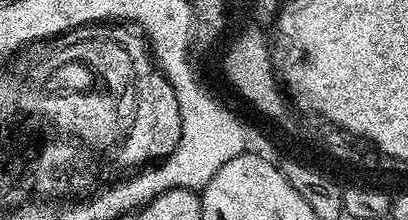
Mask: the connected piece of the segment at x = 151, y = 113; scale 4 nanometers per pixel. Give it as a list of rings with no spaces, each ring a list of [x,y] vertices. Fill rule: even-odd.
[[[115,31],[111,33],[111,37],[127,45],[127,53],[135,57],[135,73],[139,73],[139,101],[143,101],[143,105],[139,105],[141,111],[139,117],[135,117],[135,129],[131,129],[135,137],[127,141],[127,153],[123,153],[123,161],[137,161],[143,167],[168,157],[177,147],[181,139],[181,111],[177,103],[177,95],[169,79],[159,68],[148,42],[138,32],[129,35],[129,32]],[[131,149],[139,149],[139,153],[131,153]]]

